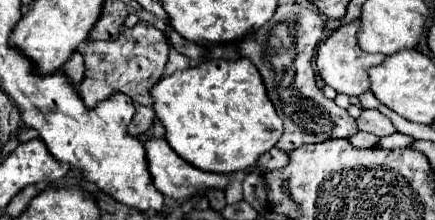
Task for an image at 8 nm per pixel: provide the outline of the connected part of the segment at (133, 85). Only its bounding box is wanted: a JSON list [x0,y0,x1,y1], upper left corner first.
[78,21,168,137]

